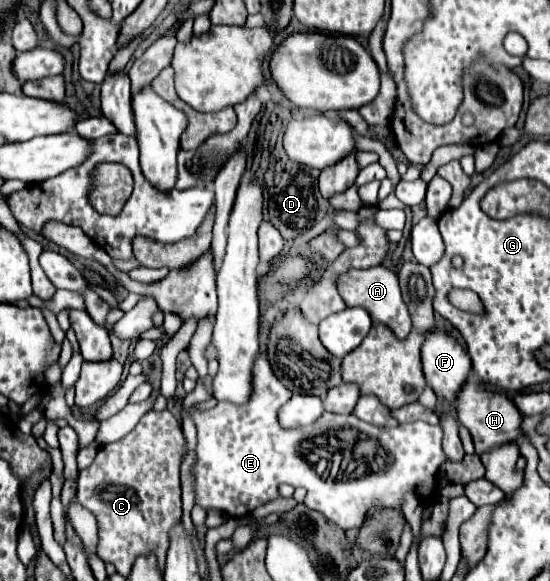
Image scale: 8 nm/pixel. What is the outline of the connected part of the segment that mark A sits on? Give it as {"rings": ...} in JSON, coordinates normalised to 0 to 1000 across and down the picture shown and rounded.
{"rings":[[[682,456],[671,463],[635,463],[613,477],[613,501],[624,511],[631,528],[660,528],[682,556],[704,559],[718,573],[722,583],[736,583],[747,573],[751,566],[747,546],[744,546],[736,518],[729,515],[725,484],[722,484],[718,466],[696,456]]]}

